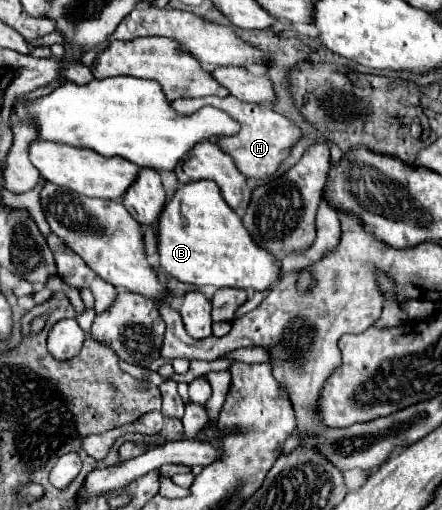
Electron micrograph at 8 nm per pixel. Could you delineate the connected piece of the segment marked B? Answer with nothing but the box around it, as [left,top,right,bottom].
[155,180,281,292]

